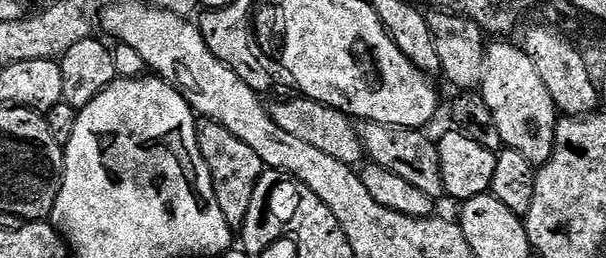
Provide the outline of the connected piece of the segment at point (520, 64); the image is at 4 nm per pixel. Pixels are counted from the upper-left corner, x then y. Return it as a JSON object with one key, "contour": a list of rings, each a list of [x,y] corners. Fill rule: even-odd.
{"contour":[[[507,39],[489,43],[484,50],[484,73],[479,86],[480,97],[494,114],[494,126],[498,126],[500,143],[513,148],[534,166],[545,164],[554,152],[554,134],[558,113],[550,90],[542,83],[538,66],[530,62],[523,47],[516,48]]]}

